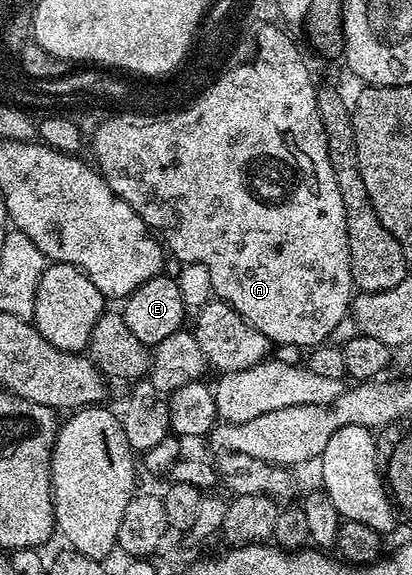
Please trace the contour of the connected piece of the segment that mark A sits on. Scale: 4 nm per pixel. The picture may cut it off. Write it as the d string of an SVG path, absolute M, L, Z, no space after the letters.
M296 64L296 74L292 74L292 78L290 74L274 78L268 70L262 72L262 68L238 68L225 76L225 80L218 83L217 87L198 103L198 108L191 108L182 115L163 119L148 118L138 110L122 110L119 111L122 112L119 116L110 114L92 133L92 140L94 156L98 159L96 167L108 182L108 186L117 196L124 198L124 202L128 202L128 206L132 206L132 210L140 214L142 221L161 237L173 259L181 261L183 265L203 264L211 272L213 295L230 304L252 327L266 335L275 345L291 344L294 348L313 350L330 340L332 330L336 330L336 326L340 326L342 319L351 311L352 297L356 289L352 282L348 254L344 198L340 198L340 186L336 186L336 174L328 158L328 142L324 134L324 122L320 122L318 100L312 100L316 81L313 80L312 70L302 68L300 64Z

